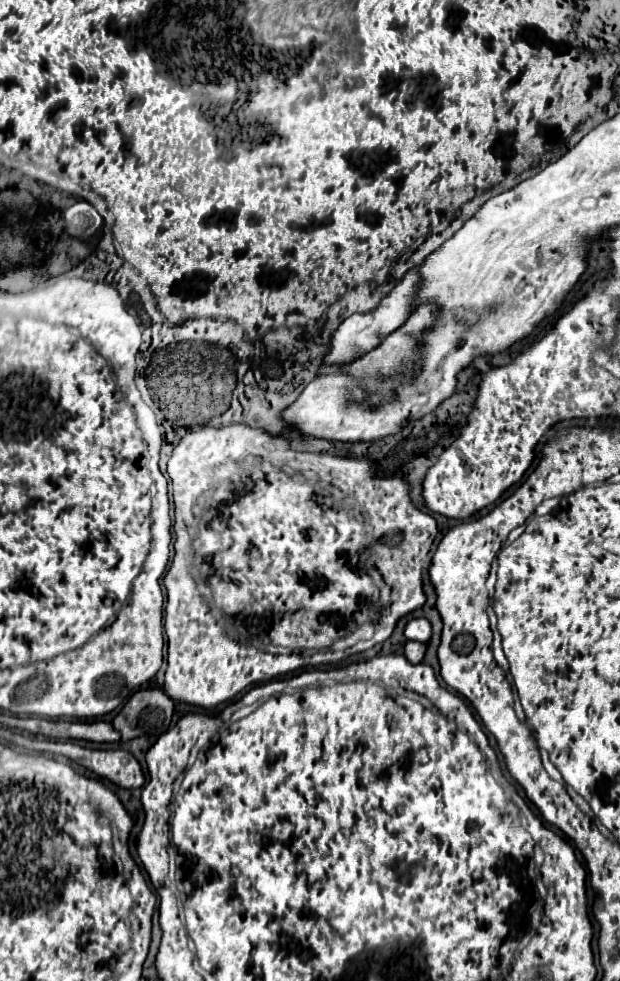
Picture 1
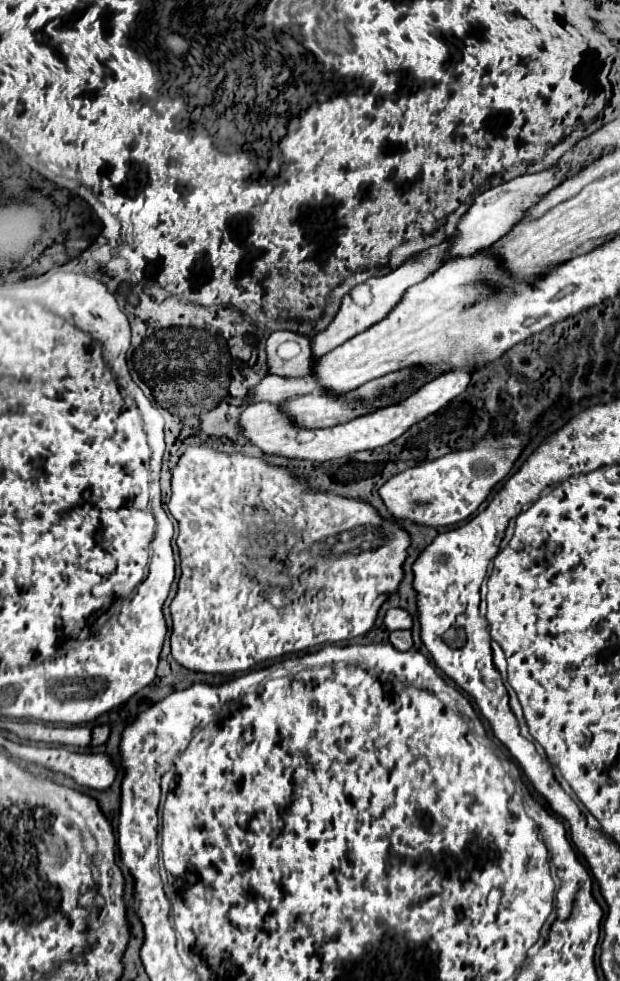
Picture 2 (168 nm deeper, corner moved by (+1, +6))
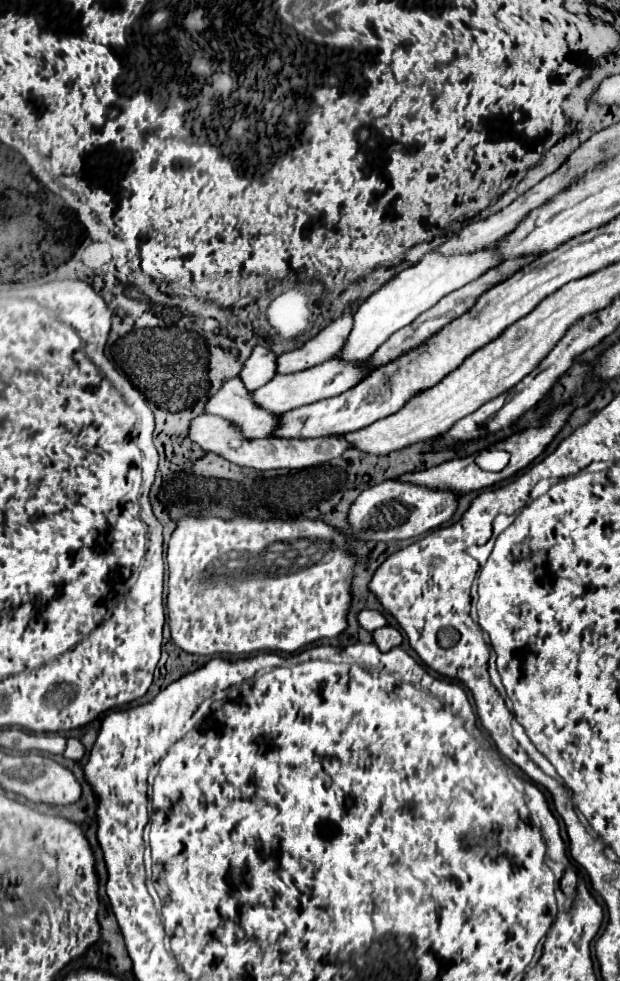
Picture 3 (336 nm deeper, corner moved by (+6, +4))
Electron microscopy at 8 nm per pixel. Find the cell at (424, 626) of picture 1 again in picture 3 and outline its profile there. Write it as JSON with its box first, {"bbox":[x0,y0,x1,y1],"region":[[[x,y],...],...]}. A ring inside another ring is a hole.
{"bbox":[358,610,388,632],"region":[[[362,610],[362,612],[358,614],[358,622],[360,622],[362,628],[368,630],[368,632],[374,632],[376,628],[388,626],[388,620],[386,620],[378,610]]]}

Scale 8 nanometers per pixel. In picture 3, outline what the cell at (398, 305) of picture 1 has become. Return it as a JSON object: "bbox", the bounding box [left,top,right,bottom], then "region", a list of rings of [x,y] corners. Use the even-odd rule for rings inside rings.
{"bbox":[240,344,278,390],"region":[[[258,344],[252,350],[252,356],[244,362],[244,370],[240,372],[244,386],[248,390],[256,390],[256,388],[262,388],[264,384],[268,384],[276,376],[276,368],[278,368],[276,360],[278,360],[278,356],[268,346]]]}

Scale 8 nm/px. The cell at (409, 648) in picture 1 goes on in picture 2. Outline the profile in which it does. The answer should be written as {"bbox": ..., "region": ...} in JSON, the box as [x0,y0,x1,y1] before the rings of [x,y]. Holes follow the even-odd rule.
{"bbox":[389,630,413,650],"region":[[[397,630],[389,634],[389,642],[397,650],[411,650],[413,640],[411,640],[411,630]]]}

